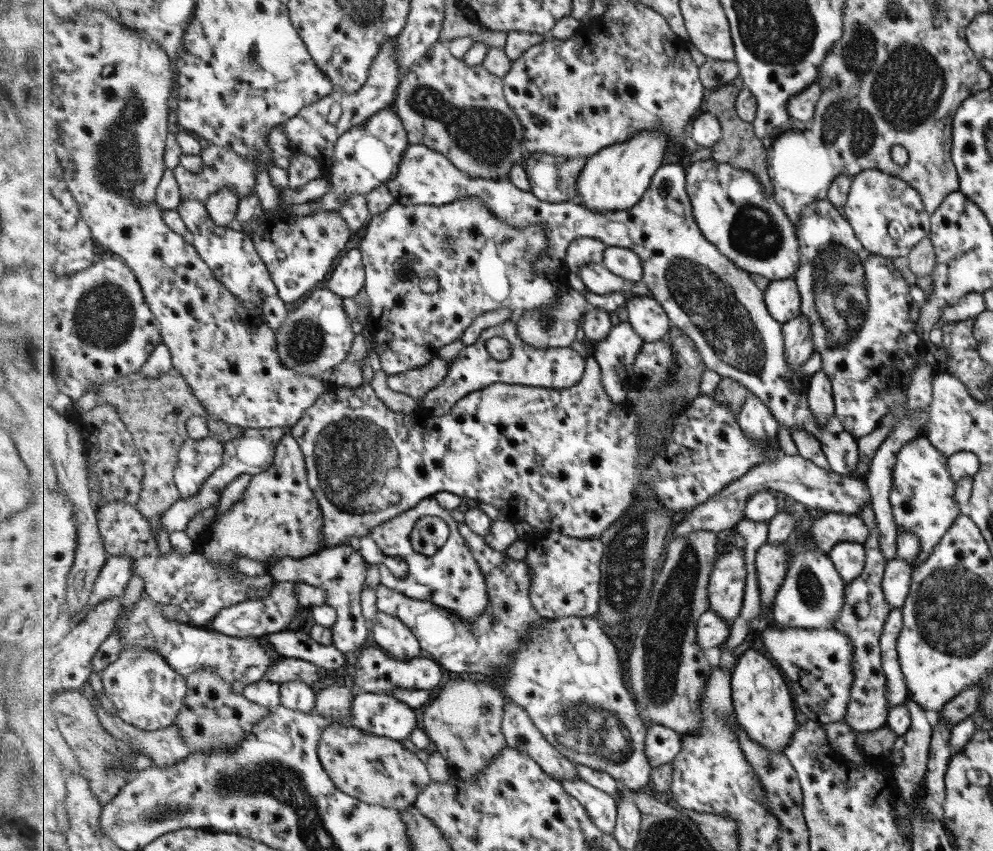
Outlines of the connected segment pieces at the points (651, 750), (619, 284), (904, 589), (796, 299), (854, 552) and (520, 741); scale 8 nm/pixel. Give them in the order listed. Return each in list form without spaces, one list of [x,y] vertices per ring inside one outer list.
[[[659,723],[649,725],[646,746],[652,768],[672,763],[683,748],[683,741],[683,733],[677,730]]]
[[[589,263],[580,268],[580,279],[587,290],[595,294],[611,294],[620,292],[628,294],[628,280],[613,274],[604,263]]]
[[[894,556],[886,561],[880,589],[890,610],[900,608],[909,590],[911,565]]]
[[[795,278],[770,281],[764,295],[769,312],[779,322],[786,323],[801,315],[801,293]]]
[[[840,542],[827,554],[845,584],[851,582],[864,565],[864,548],[856,542]]]
[[[507,701],[502,726],[508,746],[518,748],[536,759],[554,779],[561,781],[564,778],[579,777],[578,768],[571,757],[561,754],[543,736],[523,706]]]

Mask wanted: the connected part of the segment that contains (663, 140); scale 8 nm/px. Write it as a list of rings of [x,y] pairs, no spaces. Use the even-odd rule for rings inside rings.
[[[644,130],[632,140],[601,150],[601,153],[588,158],[578,178],[579,196],[576,201],[598,213],[632,209],[648,192],[652,178],[665,162],[669,147],[670,138],[667,133]]]

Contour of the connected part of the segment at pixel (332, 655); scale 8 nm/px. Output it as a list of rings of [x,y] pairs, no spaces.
[[[294,628],[287,631],[263,636],[265,644],[271,645],[281,656],[297,658],[316,664],[321,669],[329,672],[339,672],[339,668],[346,668],[347,658],[334,644],[321,644],[313,639],[310,634],[299,632]]]

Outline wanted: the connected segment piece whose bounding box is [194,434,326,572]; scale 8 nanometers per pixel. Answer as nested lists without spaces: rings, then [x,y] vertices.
[[[289,434],[285,435],[277,445],[276,455],[271,466],[265,472],[251,479],[249,486],[243,493],[243,498],[235,503],[233,510],[225,512],[223,516],[208,524],[203,539],[195,541],[194,552],[202,554],[208,562],[219,568],[238,572],[238,566],[234,561],[236,553],[258,561],[265,561],[273,556],[282,558],[282,555],[302,559],[321,553],[325,543],[324,511],[308,483],[306,458],[303,449],[298,440],[295,440],[295,437]]]

